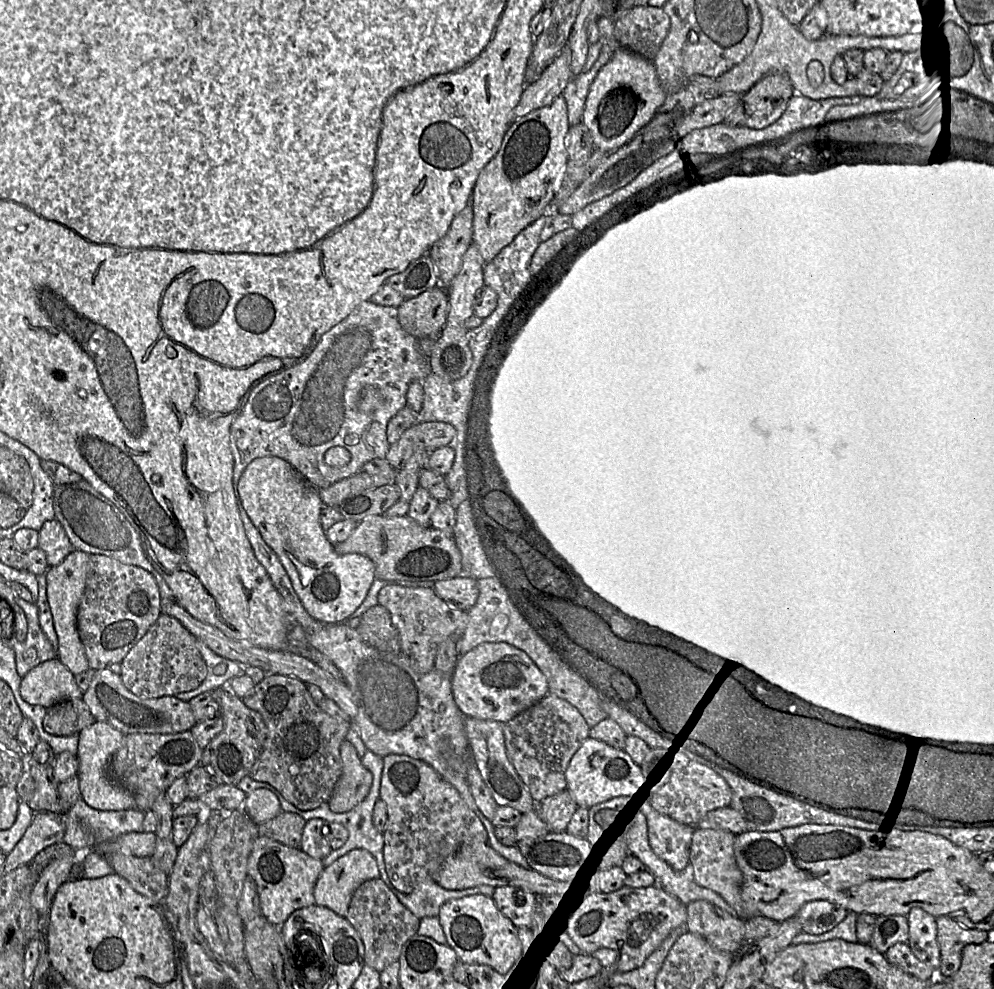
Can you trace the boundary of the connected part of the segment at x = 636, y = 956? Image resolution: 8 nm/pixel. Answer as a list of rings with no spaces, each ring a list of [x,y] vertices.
[[[658,886],[631,888],[600,896],[580,908],[573,925],[573,943],[580,954],[592,956],[601,948],[617,953],[616,972],[629,972],[641,967],[646,959],[674,930],[683,928],[687,920],[686,905]]]

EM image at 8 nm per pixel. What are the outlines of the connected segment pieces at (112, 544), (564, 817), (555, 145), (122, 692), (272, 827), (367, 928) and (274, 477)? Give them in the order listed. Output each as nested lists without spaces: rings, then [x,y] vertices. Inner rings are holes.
[[[82,479],[75,483],[55,486],[54,512],[75,549],[88,554],[102,554],[148,571],[159,587],[162,614],[167,614],[167,609],[176,602],[175,596],[145,555],[139,533],[116,504],[94,489],[87,480]]]
[[[566,789],[537,803],[538,813],[550,832],[566,832],[577,804]]]
[[[562,95],[557,96],[551,104],[535,109],[510,123],[500,149],[481,170],[471,194],[472,243],[477,246],[485,263],[490,262],[520,231],[549,211],[569,161],[566,150],[569,128],[567,104]]]
[[[111,668],[95,670],[89,688],[82,694],[83,701],[89,707],[98,722],[104,722],[128,734],[176,734],[191,729],[197,724],[188,701],[174,696],[160,698],[142,698],[129,691],[119,674]]]
[[[281,812],[273,819],[258,825],[259,836],[267,837],[293,848],[300,848],[306,822],[296,813]]]
[[[380,878],[366,880],[354,891],[345,918],[363,941],[365,964],[379,973],[399,960],[404,944],[417,934],[420,925],[420,919],[400,903]]]
[[[266,456],[251,461],[236,486],[242,507],[259,530],[266,544],[278,556],[292,587],[308,614],[322,623],[341,623],[352,615],[366,598],[375,578],[375,565],[368,557],[357,554],[337,554],[321,527],[320,512],[325,506],[318,493],[287,461]]]

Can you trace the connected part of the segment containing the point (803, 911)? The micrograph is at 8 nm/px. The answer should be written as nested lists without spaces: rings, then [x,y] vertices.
[[[826,900],[805,903],[795,917],[803,933],[820,935],[833,929],[847,915],[848,910]]]

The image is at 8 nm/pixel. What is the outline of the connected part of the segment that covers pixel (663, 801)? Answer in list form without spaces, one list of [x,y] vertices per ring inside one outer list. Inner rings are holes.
[[[689,760],[681,778],[676,778],[662,794],[653,801],[656,809],[673,820],[692,827],[702,825],[706,815],[713,810],[728,807],[732,792],[726,781],[711,768],[698,760]]]

